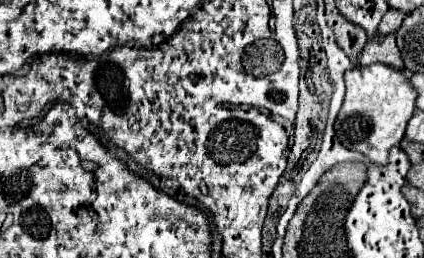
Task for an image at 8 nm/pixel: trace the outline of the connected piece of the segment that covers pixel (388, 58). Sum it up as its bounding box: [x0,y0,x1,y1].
[359,35,403,69]

